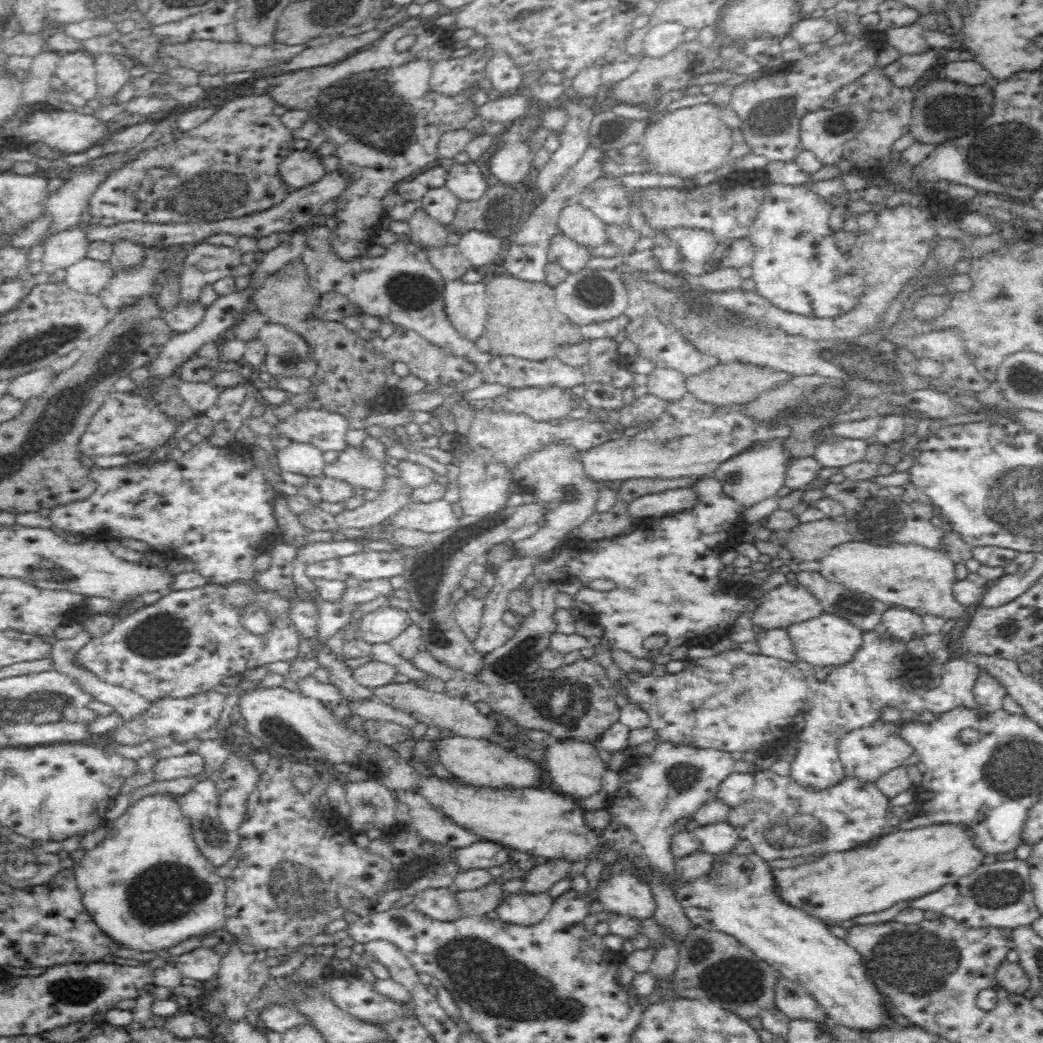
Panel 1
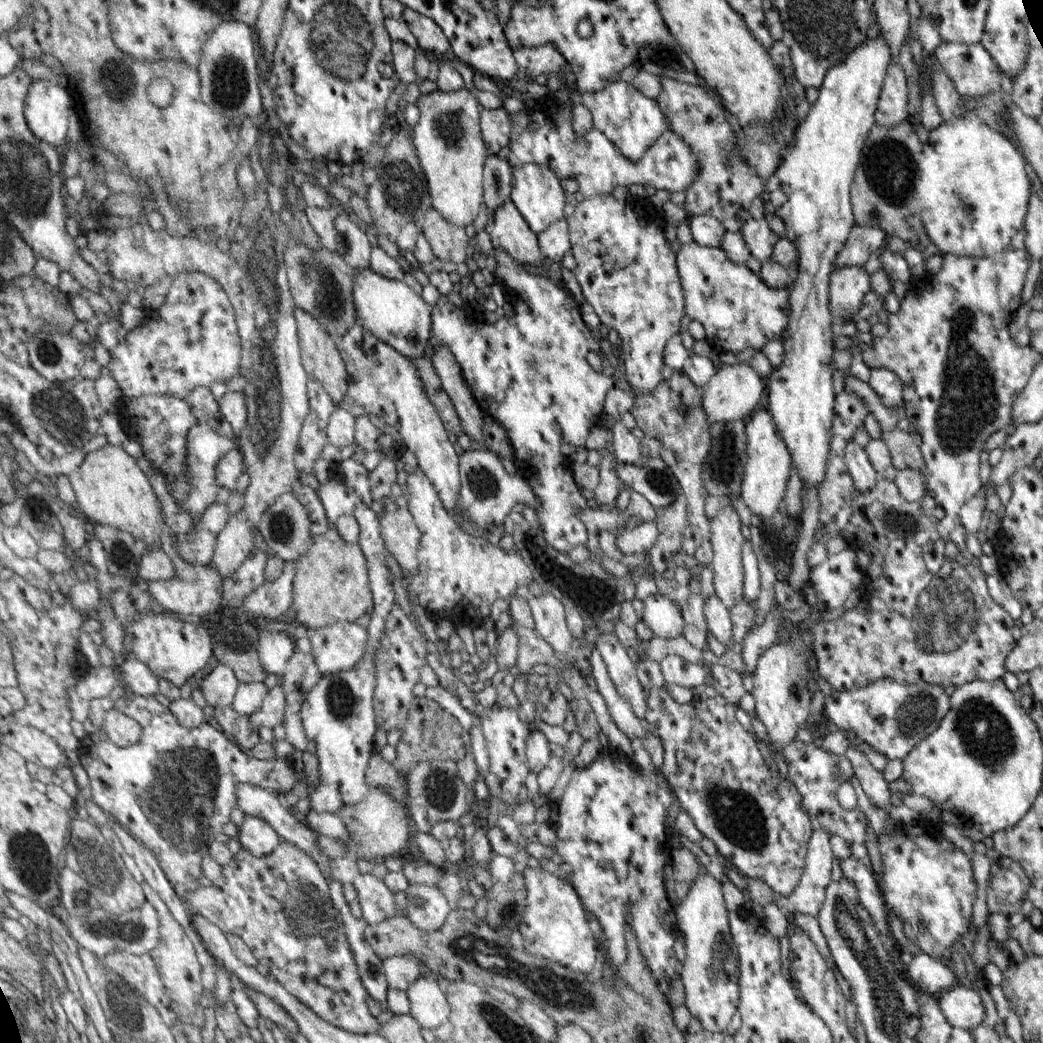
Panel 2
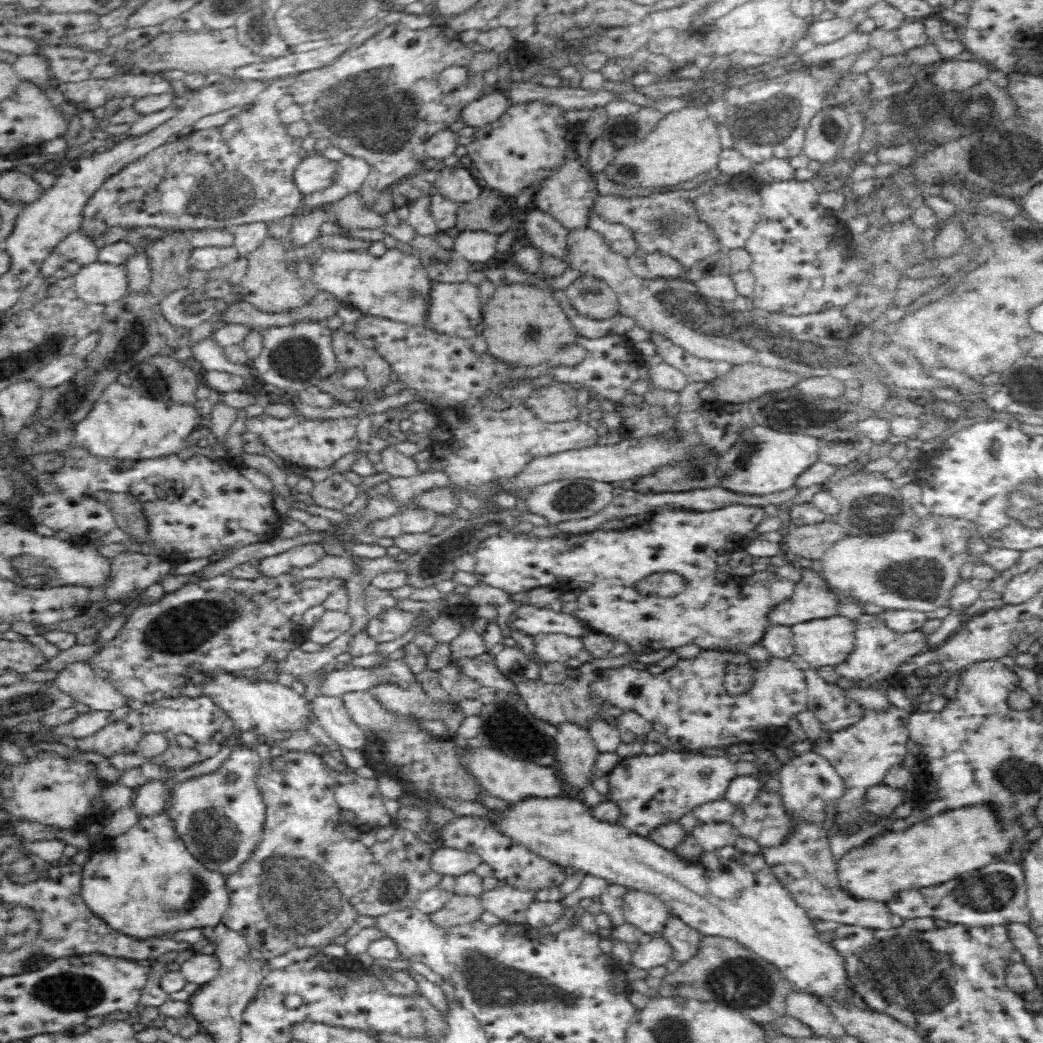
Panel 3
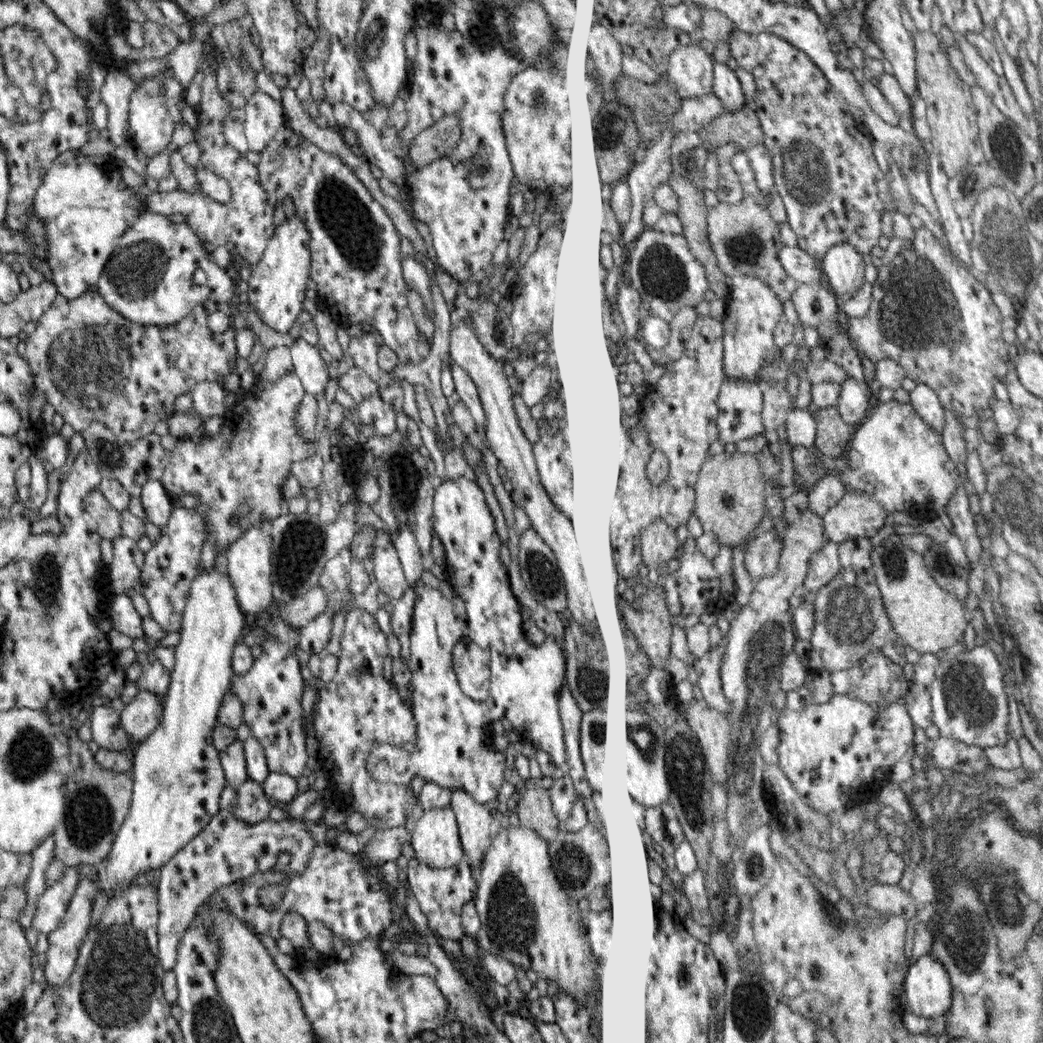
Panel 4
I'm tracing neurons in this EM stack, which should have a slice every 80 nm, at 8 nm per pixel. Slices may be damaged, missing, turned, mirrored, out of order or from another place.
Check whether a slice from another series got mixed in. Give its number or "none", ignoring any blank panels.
none

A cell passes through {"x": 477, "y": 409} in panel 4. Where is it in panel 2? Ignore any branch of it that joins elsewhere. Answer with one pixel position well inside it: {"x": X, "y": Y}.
{"x": 549, "y": 615}

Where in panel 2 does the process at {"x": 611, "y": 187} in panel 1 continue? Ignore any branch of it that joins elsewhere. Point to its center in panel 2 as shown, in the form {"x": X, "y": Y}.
{"x": 198, "y": 546}

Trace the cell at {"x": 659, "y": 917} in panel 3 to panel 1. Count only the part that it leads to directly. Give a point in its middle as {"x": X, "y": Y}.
{"x": 627, "y": 895}

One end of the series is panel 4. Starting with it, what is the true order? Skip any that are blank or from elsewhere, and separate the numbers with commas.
4, 3, 2, 1

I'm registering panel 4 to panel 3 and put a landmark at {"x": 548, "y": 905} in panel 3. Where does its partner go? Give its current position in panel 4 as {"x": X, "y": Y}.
{"x": 136, "y": 611}

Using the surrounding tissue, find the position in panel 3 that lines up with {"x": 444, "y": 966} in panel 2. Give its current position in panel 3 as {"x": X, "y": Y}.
{"x": 125, "y": 306}

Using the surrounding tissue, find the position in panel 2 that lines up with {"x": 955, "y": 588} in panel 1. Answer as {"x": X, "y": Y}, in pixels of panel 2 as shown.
{"x": 446, "y": 89}

